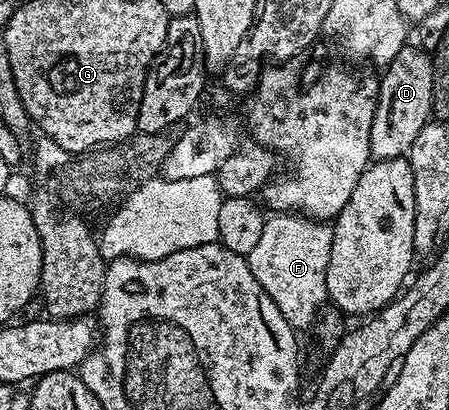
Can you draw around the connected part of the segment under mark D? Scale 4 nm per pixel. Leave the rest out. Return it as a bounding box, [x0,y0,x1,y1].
[369,47,433,161]

